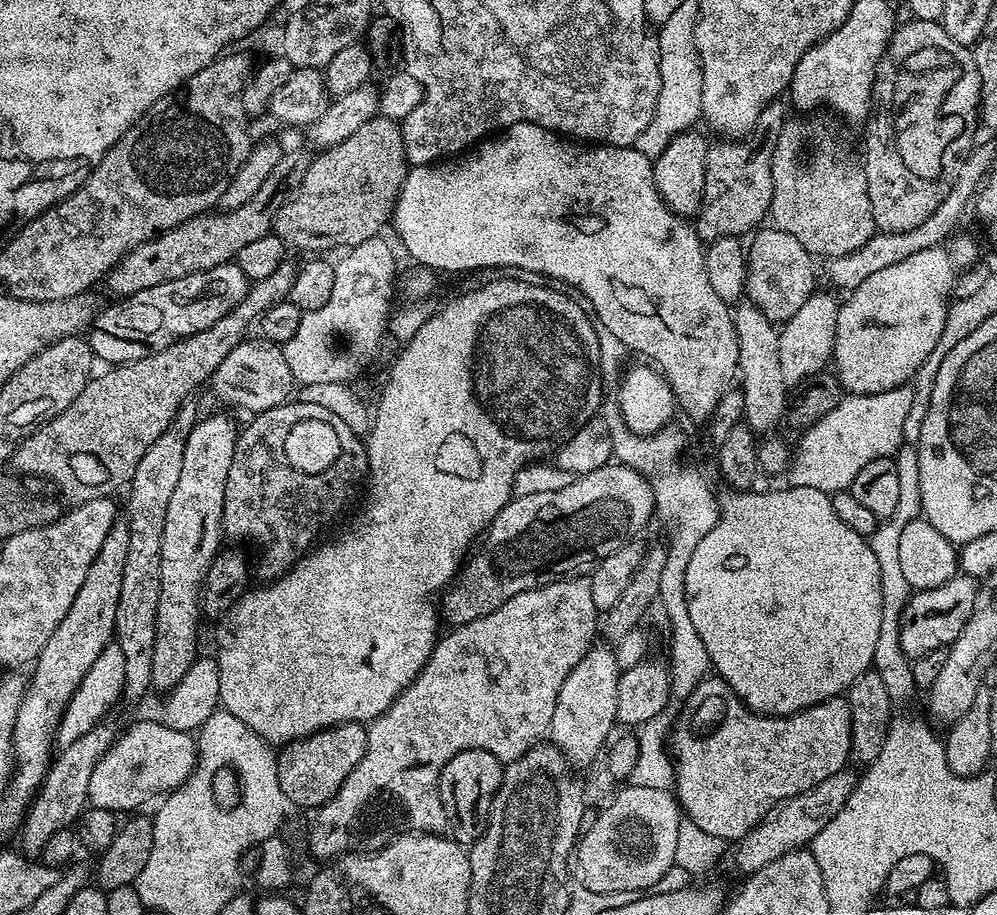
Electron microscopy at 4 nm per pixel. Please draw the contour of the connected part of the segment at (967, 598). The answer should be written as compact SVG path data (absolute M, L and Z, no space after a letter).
M957 574L950 582L937 588L913 591L904 608L900 611L900 626L898 629L898 643L901 652L909 661L917 660L922 654L930 650L947 648L955 642L958 634L966 626L976 601L977 581L973 577Z

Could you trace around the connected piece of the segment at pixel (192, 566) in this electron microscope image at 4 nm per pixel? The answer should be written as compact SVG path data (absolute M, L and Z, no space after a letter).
M228 416L197 419L184 440L182 474L166 506L166 526L162 526L162 590L158 594L158 622L154 630L154 666L150 670L152 688L167 694L198 658L196 631L202 621L200 593L211 562L221 551L224 531L224 495L230 462L234 458L238 424Z

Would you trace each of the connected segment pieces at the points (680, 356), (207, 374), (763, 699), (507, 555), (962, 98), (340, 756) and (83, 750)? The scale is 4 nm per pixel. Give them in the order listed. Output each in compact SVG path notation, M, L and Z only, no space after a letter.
M515 124L485 139L479 146L467 149L455 159L445 159L439 166L418 164L409 167L408 176L396 200L394 224L396 222L396 232L400 235L405 250L420 263L417 265L428 270L437 268L440 272L476 272L479 268L521 268L524 272L548 275L552 279L549 281L559 282L561 285L576 284L577 290L592 303L591 311L599 327L603 331L605 328L608 336L618 338L618 342L622 342L629 353L641 352L642 355L649 356L644 358L658 366L664 379L672 387L679 411L685 412L692 420L704 422L716 409L725 392L733 387L738 376L740 359L736 327L732 321L733 309L726 302L722 302L722 298L714 294L714 286L710 286L704 261L706 248L697 236L695 227L686 222L685 217L675 216L666 206L666 202L662 202L654 186L652 165L653 161L649 156L642 154L634 146L627 148L615 148L612 144L585 146L555 132L547 132L537 124Z
M285 262L274 270L267 278L249 283L246 294L230 314L218 318L214 326L202 330L198 334L190 334L162 350L152 352L146 358L129 360L123 364L109 367L108 372L93 375L87 386L52 420L41 424L36 431L23 437L16 445L16 452L10 461L11 467L17 473L25 476L38 476L49 485L61 492L59 495L65 501L72 500L73 505L85 504L94 498L111 497L120 487L131 481L136 472L138 462L154 442L158 442L158 434L162 434L170 426L170 422L178 414L178 410L193 395L195 388L200 388L212 380L212 375L232 350L259 325L260 320L274 306L288 300L290 290L294 286L297 265Z
M783 487L777 492L729 491L727 493L729 496L725 500L723 497L720 504L720 521L714 526L714 530L710 530L710 534L706 534L706 538L702 538L702 542L698 542L694 554L690 554L689 564L686 565L686 610L690 610L690 619L694 622L694 630L698 630L698 638L702 638L702 642L706 645L706 654L710 658L715 675L728 683L730 690L734 690L734 694L748 707L750 712L756 712L760 716L789 716L795 712L801 712L804 708L809 708L812 704L812 668L816 668L816 664L812 664L812 648L816 648L816 644L836 644L836 648L832 648L832 656L844 656L844 644L872 644L876 648L878 646L878 630L882 630L882 581L879 578L878 560L874 558L869 541L863 536L854 534L854 530L850 530L850 526L846 526L846 522L842 522L842 518L838 518L838 514L834 514L832 497L829 493L809 488Z
M609 462L598 470L577 475L569 484L562 486L562 490L554 490L550 494L522 494L509 500L488 525L479 543L471 549L454 583L443 593L443 619L447 623L449 620L452 626L474 622L498 610L498 606L514 598L514 594L567 580L569 576L577 575L583 564L599 564L614 554L614 550L641 535L639 532L654 520L655 507L648 477L619 462Z
M909 19L909 24L901 23L897 27L896 31L892 33L890 42L886 46L886 50L882 54L880 61L876 63L876 80L877 82L890 82L894 76L890 76L894 64L900 62L900 58L916 52L916 48L922 48L922 46L934 46L938 42L946 42L946 48L952 50L958 60L962 60L964 66L964 78L962 82L956 84L956 88L946 96L946 104L944 104L944 118L942 118L942 126L944 128L971 128L975 129L978 124L978 109L980 106L980 79L978 78L978 70L974 70L976 63L972 57L972 48L954 42L954 38L950 38L950 34L946 34L943 24L930 20L924 21L920 19Z
M353 722L324 728L321 732L283 745L276 757L278 786L282 786L282 794L288 799L289 805L297 804L300 808L315 810L334 798L342 782L346 782L350 770L362 762L362 754L366 754L367 737L367 727L363 723Z
M101 722L88 734L82 735L78 741L59 749L48 773L44 775L44 782L40 785L39 792L29 804L23 825L19 829L18 848L23 855L29 858L39 857L53 834L58 834L58 830L77 823L81 812L88 804L90 774L94 772L96 761L102 759L111 744L115 744L117 735L117 729L112 729L108 722Z

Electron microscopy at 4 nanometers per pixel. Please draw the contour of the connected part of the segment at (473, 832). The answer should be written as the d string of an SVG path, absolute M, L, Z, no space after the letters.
M477 748L474 750L462 750L462 754L454 754L454 758L450 758L450 762L446 762L446 766L440 775L440 801L446 810L447 831L450 833L451 839L455 840L456 843L471 846L476 843L476 839L486 830L488 815L494 802L494 794L500 789L504 769L505 765L497 756Z

